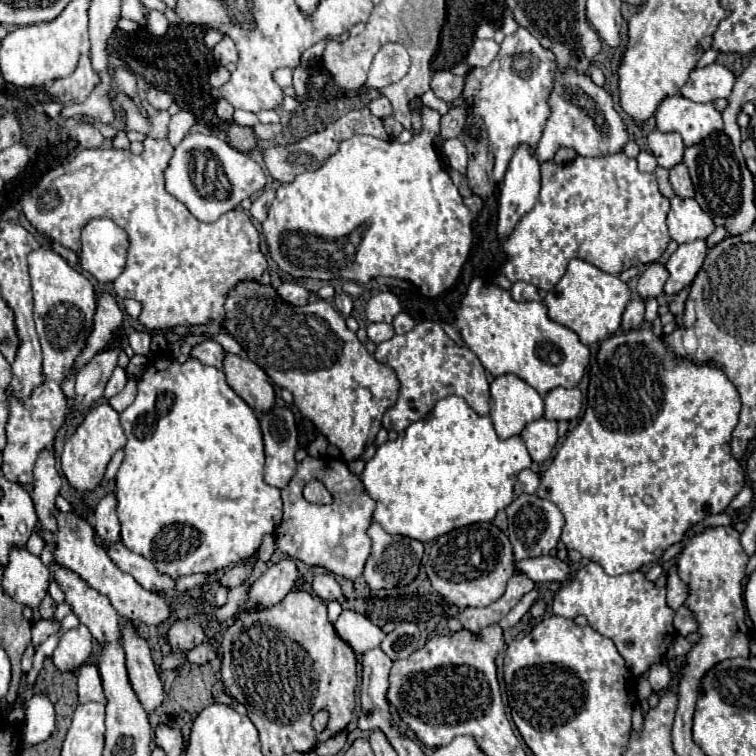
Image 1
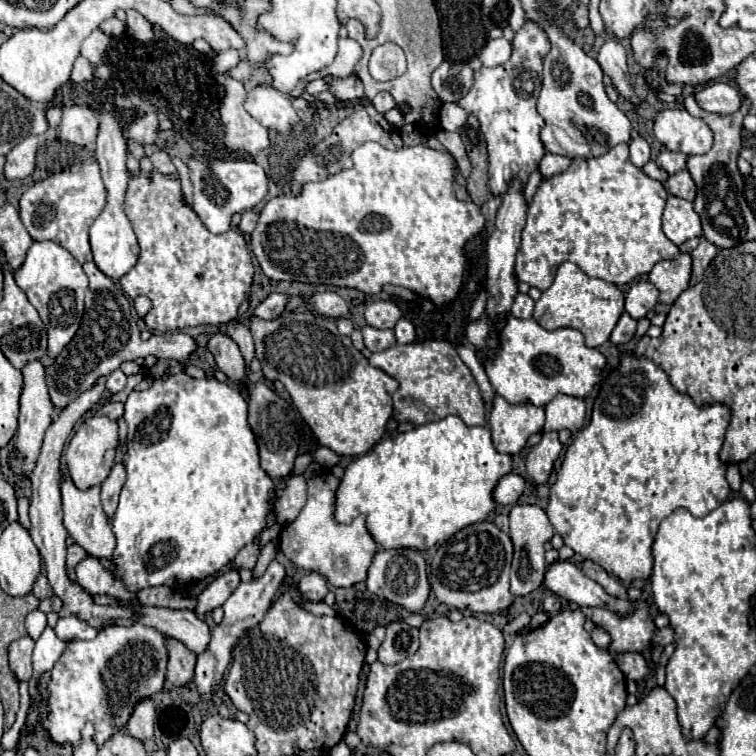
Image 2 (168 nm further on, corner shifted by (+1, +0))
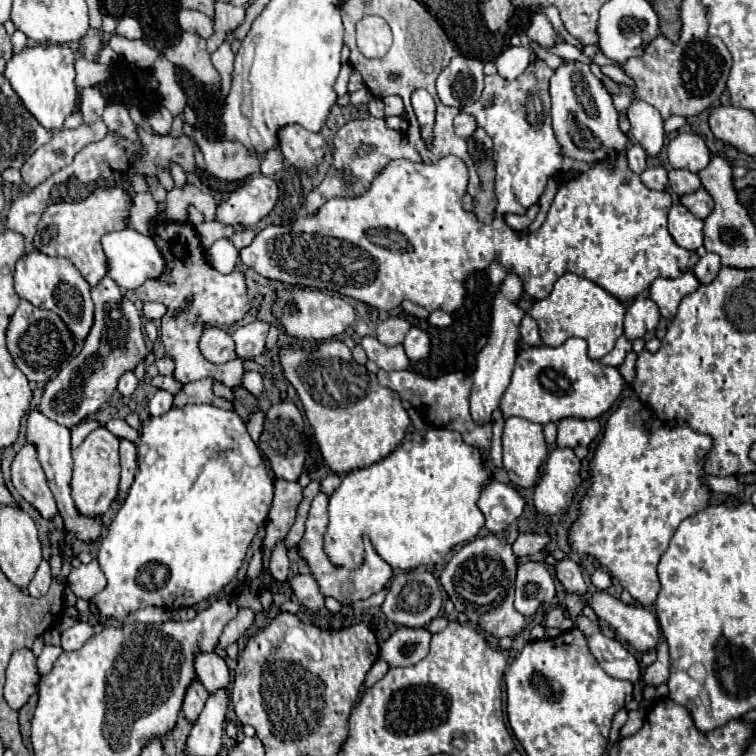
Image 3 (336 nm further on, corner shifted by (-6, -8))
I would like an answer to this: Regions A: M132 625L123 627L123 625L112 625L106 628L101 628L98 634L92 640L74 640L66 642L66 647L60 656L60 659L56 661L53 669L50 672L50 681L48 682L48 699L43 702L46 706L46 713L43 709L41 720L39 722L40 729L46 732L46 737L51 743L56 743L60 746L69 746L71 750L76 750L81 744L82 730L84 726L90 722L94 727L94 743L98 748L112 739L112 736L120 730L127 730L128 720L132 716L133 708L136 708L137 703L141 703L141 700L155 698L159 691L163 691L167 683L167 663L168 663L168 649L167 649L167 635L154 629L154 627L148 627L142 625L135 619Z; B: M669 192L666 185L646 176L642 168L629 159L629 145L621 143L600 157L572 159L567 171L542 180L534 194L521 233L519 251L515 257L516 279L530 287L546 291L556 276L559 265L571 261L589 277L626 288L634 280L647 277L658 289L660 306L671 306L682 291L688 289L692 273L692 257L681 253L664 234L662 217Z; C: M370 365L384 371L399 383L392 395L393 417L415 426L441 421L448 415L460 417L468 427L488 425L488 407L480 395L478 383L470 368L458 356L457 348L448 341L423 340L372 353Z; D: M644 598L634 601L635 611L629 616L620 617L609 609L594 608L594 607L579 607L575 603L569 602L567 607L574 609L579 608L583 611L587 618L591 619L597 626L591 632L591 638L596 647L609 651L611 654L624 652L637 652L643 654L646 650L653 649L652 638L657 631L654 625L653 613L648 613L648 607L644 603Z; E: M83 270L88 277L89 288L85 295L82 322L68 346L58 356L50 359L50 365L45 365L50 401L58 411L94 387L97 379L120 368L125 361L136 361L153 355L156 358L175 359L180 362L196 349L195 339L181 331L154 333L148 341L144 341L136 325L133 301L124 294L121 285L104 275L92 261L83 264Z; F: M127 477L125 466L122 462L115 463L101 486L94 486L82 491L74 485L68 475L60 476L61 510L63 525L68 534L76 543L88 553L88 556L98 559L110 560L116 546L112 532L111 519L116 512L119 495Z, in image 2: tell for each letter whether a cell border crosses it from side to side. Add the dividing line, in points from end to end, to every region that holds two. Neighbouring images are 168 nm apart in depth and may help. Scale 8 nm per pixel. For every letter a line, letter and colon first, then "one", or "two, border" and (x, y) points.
A: one
B: two, border (681, 253), (674, 258), (660, 260), (649, 271), (647, 276)
C: one
D: two, border (597, 626), (600, 626), (609, 635), (611, 639), (609, 650)
E: one
F: two, border (101, 486), (101, 508), (110, 520)

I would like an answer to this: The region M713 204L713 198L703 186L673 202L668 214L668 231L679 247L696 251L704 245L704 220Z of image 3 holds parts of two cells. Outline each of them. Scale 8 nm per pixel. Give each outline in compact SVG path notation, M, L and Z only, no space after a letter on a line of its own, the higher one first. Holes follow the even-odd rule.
M703 186L699 187L697 191L678 197L678 200L701 220L705 220L708 217L714 204L713 198Z
M679 200L673 202L668 214L668 231L683 249L696 251L704 245L704 220L693 215Z

